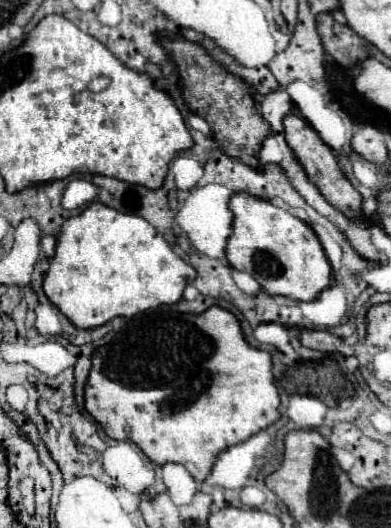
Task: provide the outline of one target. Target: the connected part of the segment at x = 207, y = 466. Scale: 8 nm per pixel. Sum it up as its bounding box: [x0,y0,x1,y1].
[85,306,281,482]

